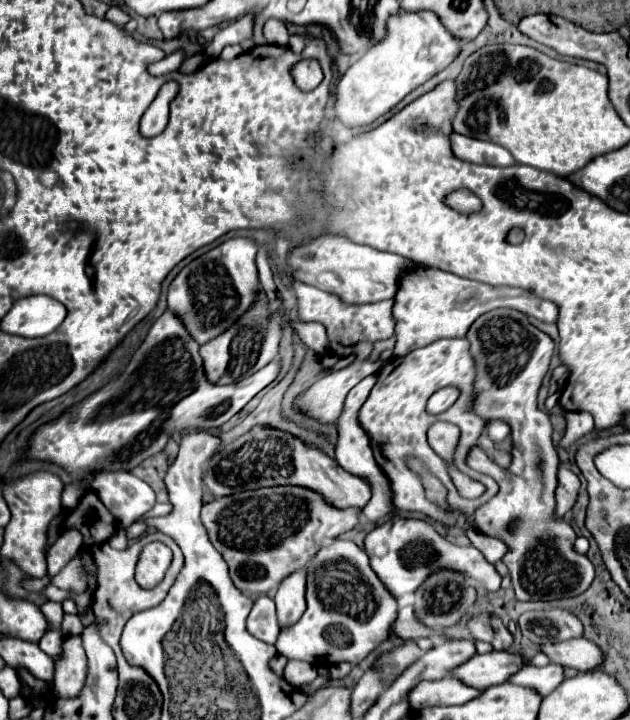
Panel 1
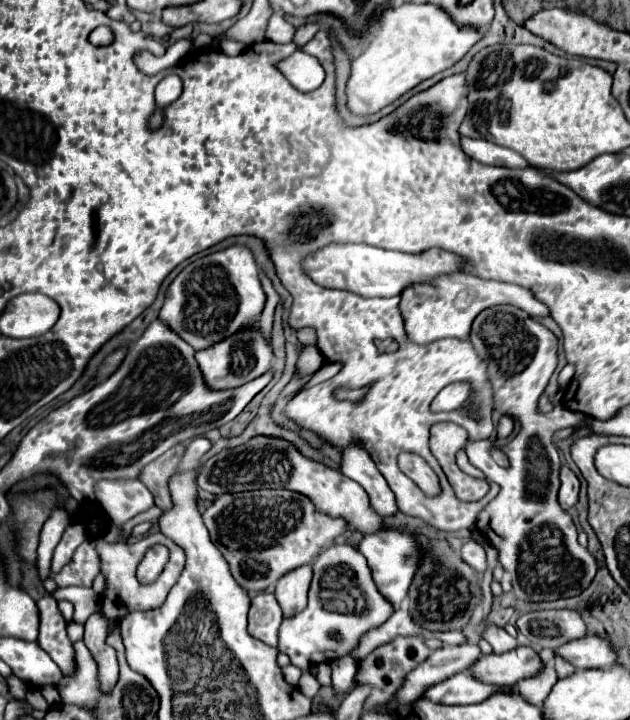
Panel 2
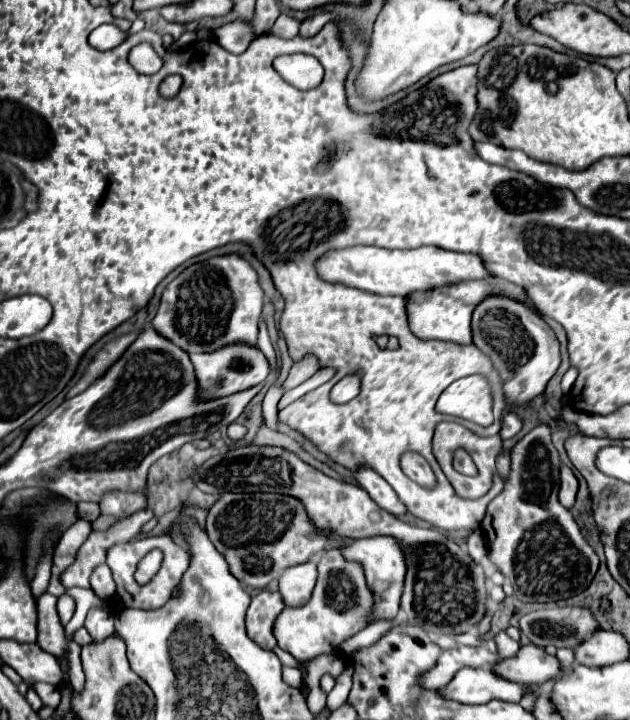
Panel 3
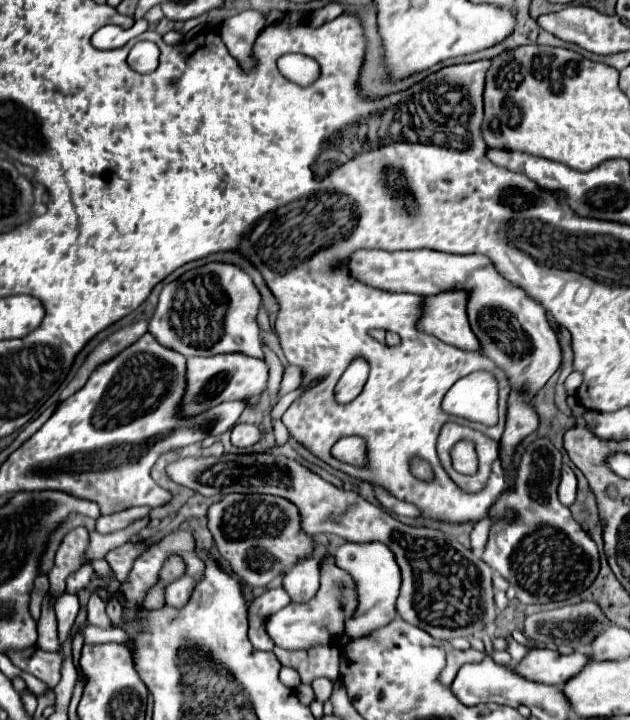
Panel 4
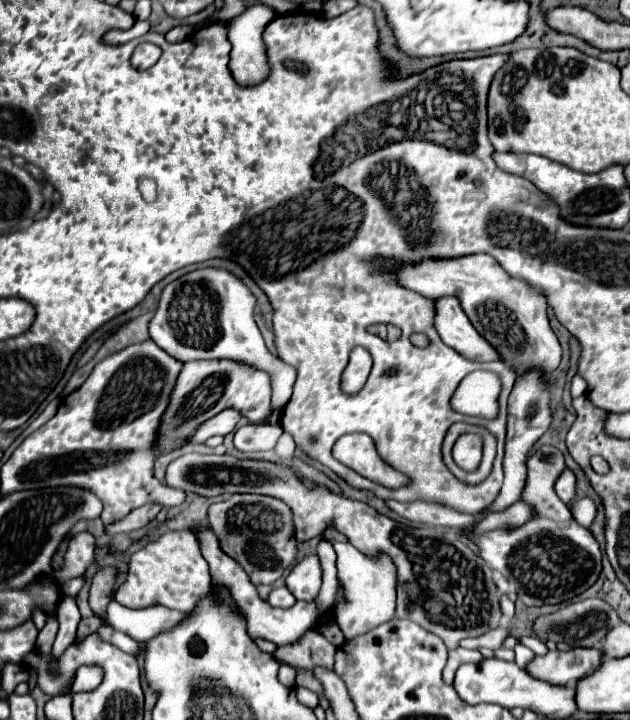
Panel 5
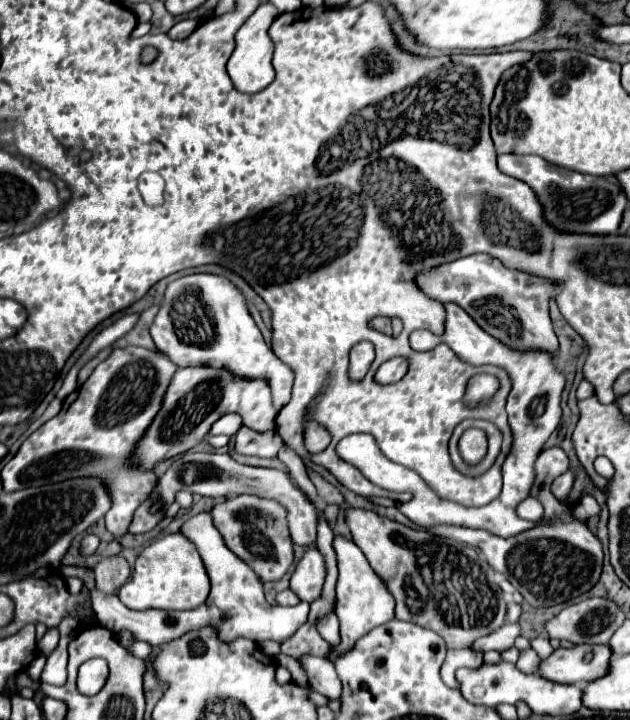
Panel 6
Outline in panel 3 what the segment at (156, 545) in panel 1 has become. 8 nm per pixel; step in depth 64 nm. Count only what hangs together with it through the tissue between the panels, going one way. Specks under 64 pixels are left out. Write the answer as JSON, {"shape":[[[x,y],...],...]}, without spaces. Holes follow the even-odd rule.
{"shape":[[[158,548],[150,550],[150,552],[140,560],[140,564],[138,564],[138,570],[136,570],[136,574],[134,574],[136,582],[138,582],[138,584],[148,584],[148,582],[156,576],[156,572],[160,570],[162,560],[164,560],[162,550],[158,550]]]}

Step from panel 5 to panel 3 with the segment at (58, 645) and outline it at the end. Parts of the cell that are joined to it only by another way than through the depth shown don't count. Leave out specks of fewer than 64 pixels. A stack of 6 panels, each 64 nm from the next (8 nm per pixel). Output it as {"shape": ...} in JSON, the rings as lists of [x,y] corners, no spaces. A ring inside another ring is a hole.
{"shape":[[[60,596],[58,598],[58,616],[62,620],[62,624],[66,624],[74,614],[74,600],[70,596]]]}

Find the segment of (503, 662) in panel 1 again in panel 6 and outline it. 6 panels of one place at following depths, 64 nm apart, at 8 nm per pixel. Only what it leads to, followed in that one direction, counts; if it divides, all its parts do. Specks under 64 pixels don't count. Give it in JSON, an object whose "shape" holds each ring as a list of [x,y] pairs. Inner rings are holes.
{"shape":[[[582,644],[574,648],[556,648],[548,660],[540,662],[536,674],[558,684],[584,686],[606,674],[610,648],[598,644]]]}

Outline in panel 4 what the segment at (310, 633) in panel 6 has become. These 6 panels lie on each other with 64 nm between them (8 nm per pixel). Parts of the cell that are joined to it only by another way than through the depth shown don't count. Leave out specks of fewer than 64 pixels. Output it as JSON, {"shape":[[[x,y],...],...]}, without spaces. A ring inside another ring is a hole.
{"shape":[[[320,646],[312,652],[288,652],[284,648],[274,648],[276,658],[282,666],[296,668],[300,672],[301,682],[311,685],[314,678],[327,677],[337,679],[340,672],[340,650],[338,646]]]}

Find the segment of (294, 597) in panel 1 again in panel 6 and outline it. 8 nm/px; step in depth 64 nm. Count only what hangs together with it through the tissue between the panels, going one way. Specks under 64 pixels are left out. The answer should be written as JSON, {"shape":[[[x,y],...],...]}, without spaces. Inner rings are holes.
{"shape":[[[314,548],[308,550],[302,560],[296,564],[296,570],[290,578],[290,590],[306,602],[314,602],[320,596],[322,584],[324,584],[324,558]]]}

